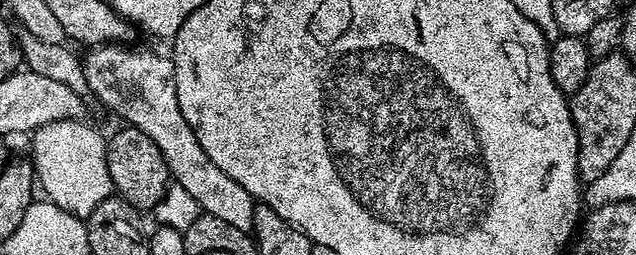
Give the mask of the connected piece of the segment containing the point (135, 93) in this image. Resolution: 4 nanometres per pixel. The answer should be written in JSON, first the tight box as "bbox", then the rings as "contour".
{"bbox":[83,45,256,232],"contour":[[[95,45],[88,50],[91,52],[83,59],[83,72],[90,94],[95,94],[113,114],[120,115],[124,124],[141,129],[145,137],[153,137],[153,145],[161,149],[172,180],[197,201],[202,214],[221,217],[221,221],[250,232],[255,225],[256,200],[229,173],[221,173],[209,161],[209,153],[201,149],[189,121],[181,117],[174,62],[155,51],[131,46],[135,45]]]}

